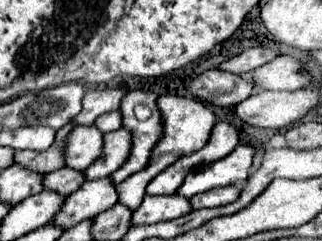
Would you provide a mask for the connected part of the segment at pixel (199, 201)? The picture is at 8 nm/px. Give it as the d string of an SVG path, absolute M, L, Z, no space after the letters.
M222 186L222 188L214 188L202 194L196 194L194 198L190 198L190 206L192 210L200 210L200 208L216 208L216 206L224 206L234 202L234 198L238 198L240 194L240 186Z

